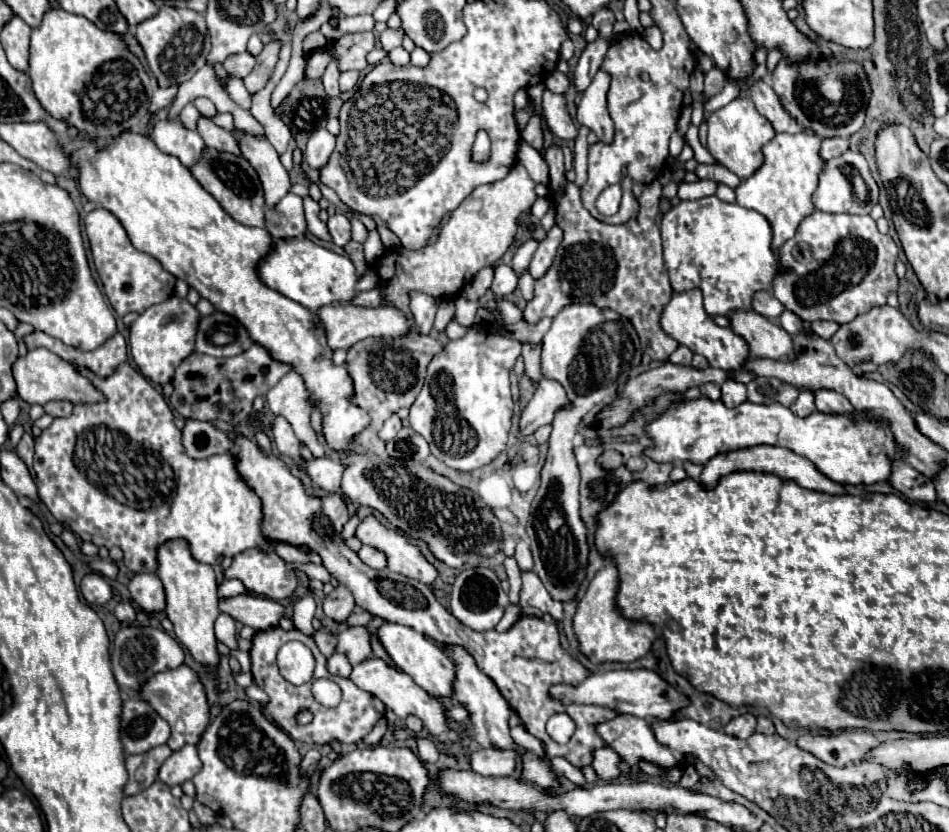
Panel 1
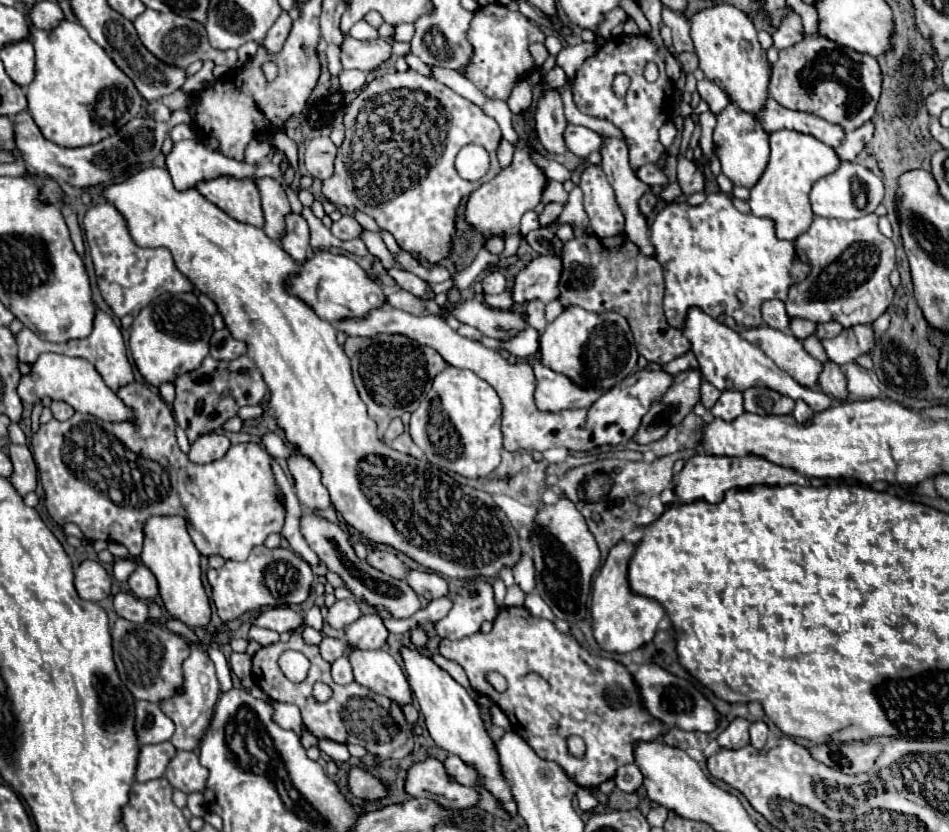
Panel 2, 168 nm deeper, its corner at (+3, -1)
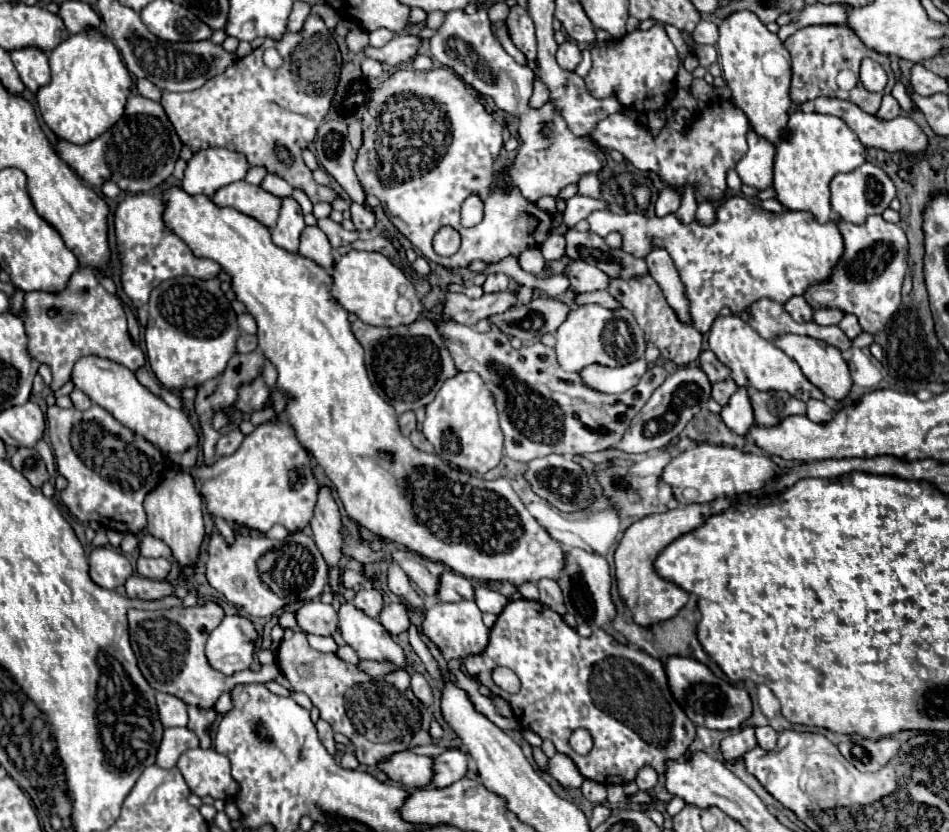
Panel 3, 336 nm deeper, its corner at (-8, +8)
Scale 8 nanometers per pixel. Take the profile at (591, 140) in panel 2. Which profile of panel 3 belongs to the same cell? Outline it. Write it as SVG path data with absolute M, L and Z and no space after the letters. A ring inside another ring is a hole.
M715 100L689 124L689 132L685 136L681 136L673 128L663 128L659 138L651 138L647 128L635 124L631 118L619 112L597 122L589 138L605 150L621 152L637 170L657 172L661 180L665 180L673 188L695 184L697 202L711 200L717 204L725 198L727 192L727 170L735 168L739 158L747 152L747 130L747 116L731 100Z

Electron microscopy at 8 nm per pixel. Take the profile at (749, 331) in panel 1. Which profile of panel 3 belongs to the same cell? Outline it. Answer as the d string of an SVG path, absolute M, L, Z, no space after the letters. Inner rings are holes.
M779 334L779 336L773 338L773 344L777 348L781 348L789 358L793 358L801 366L807 380L811 384L815 384L825 396L841 400L841 398L845 398L849 394L849 388L853 386L853 380L851 380L847 362L843 360L843 356L841 356L841 352L837 348L827 346L827 342L819 342L817 338L799 336L799 334Z

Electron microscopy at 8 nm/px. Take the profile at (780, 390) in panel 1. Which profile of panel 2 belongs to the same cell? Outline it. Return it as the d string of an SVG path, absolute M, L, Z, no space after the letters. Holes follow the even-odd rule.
M752 387L744 393L744 411L756 415L790 415L794 401L766 387Z

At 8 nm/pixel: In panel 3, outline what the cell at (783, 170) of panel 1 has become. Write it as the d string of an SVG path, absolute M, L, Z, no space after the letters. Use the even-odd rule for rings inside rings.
M793 112L777 142L773 190L775 198L789 210L811 212L819 222L829 222L833 216L829 204L829 182L839 172L851 172L865 162L865 146L837 116Z

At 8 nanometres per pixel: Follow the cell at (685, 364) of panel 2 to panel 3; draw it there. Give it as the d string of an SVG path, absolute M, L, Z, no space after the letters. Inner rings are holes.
M711 350L701 352L699 362L701 362L701 370L709 376L711 382L719 382L719 380L729 378L729 370L717 360L717 356L715 356Z

